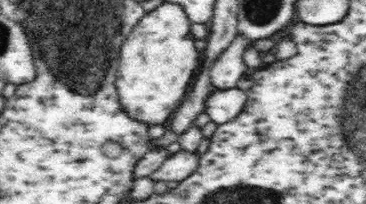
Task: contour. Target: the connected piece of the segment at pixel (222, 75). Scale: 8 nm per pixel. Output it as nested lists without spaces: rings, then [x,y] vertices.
[[[240,35],[231,42],[231,45],[215,61],[209,71],[211,83],[216,89],[237,88],[237,81],[251,70],[242,63],[244,41]]]

